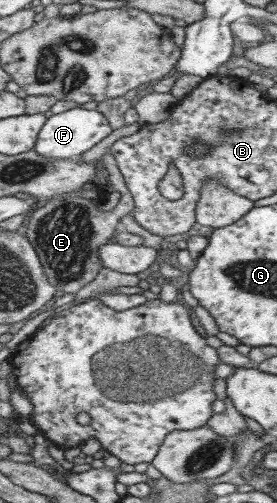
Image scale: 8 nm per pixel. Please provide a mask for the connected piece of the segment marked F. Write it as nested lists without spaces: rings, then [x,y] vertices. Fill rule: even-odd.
[[[77,106],[47,118],[33,151],[38,155],[45,155],[52,159],[70,159],[71,157],[81,156],[92,149],[113,131],[108,119],[105,115],[102,115],[102,112],[97,109],[88,110]]]

